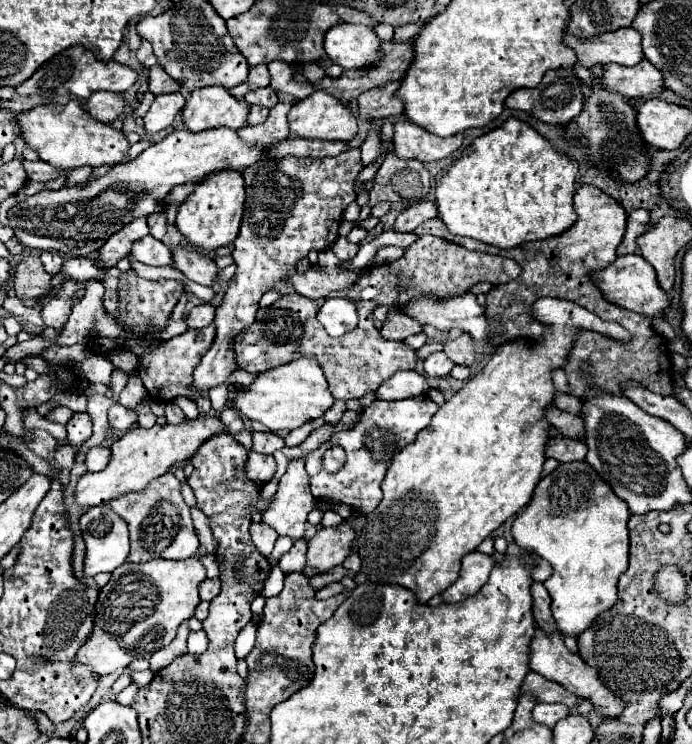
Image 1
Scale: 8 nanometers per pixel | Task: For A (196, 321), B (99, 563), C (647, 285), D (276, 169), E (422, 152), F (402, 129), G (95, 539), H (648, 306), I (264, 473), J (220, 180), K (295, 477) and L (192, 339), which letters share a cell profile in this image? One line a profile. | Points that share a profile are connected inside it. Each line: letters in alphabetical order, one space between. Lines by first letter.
A
B G
C H
D
E F
I
J
K
L

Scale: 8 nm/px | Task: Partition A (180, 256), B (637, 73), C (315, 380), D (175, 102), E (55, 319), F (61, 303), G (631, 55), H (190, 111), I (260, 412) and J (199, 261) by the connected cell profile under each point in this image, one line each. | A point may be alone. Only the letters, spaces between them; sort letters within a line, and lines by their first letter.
A J
B
C I
D
E F
G
H

